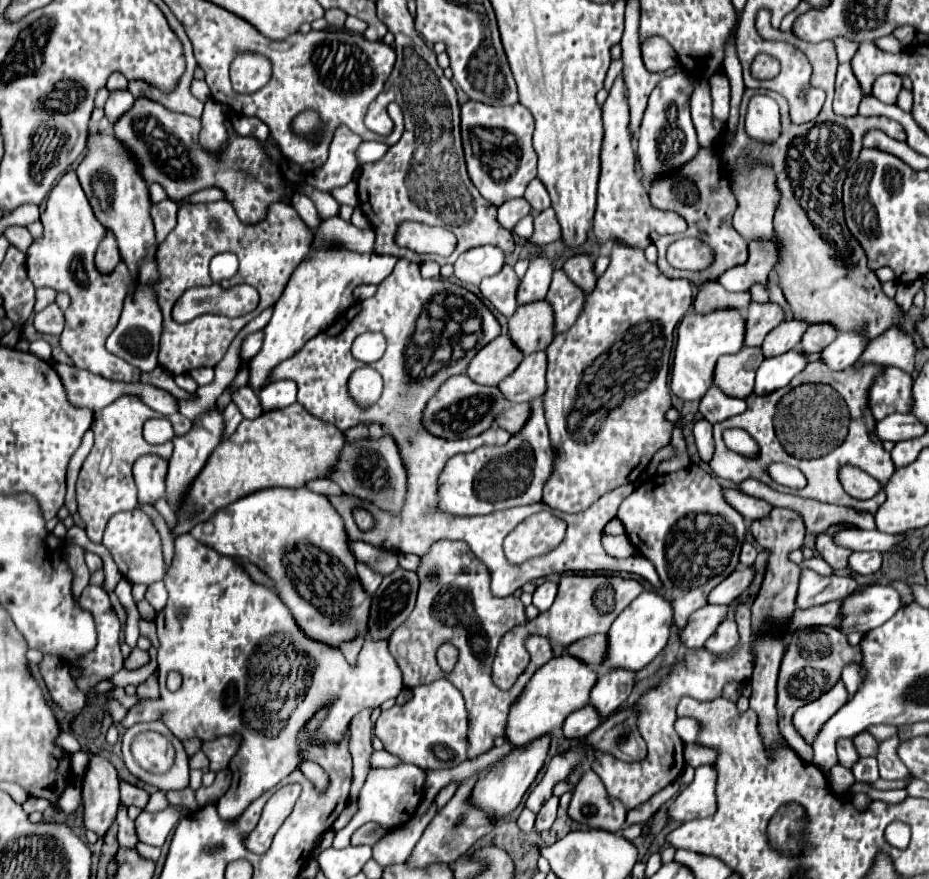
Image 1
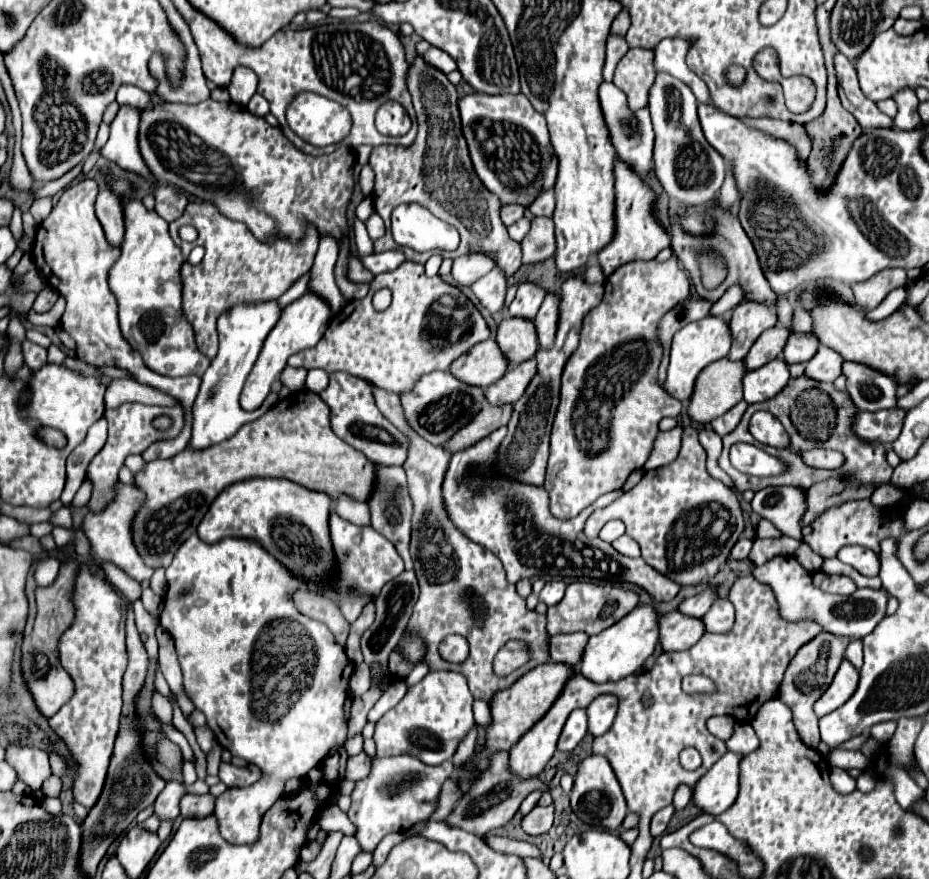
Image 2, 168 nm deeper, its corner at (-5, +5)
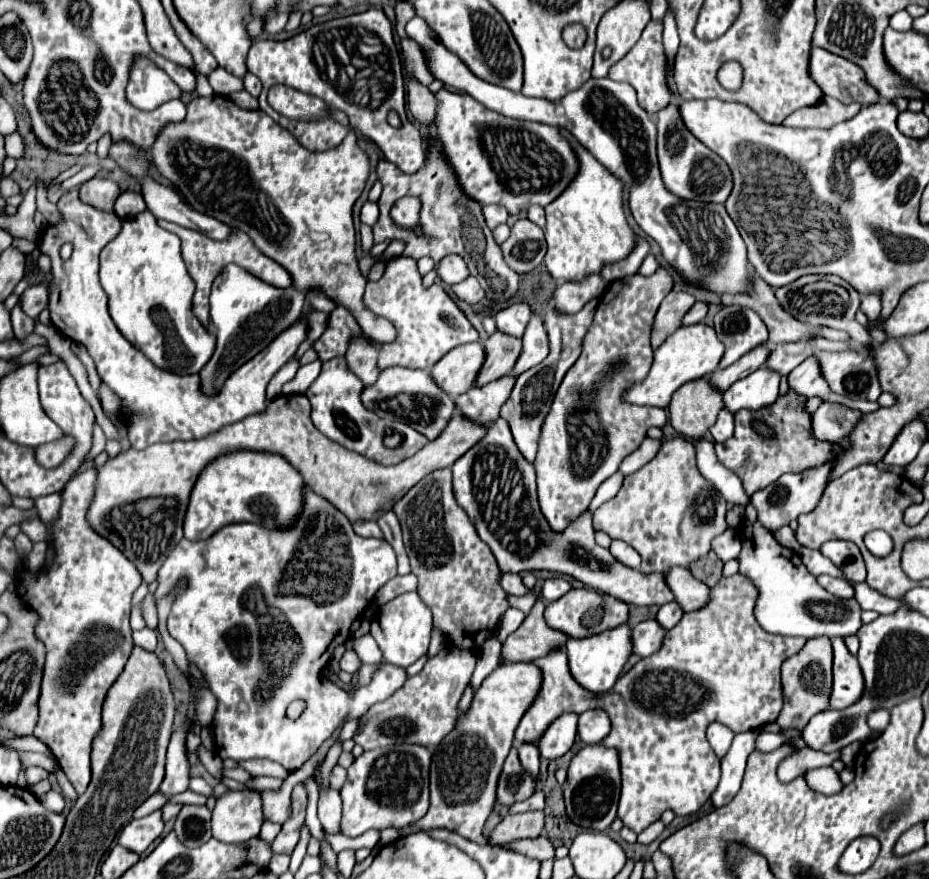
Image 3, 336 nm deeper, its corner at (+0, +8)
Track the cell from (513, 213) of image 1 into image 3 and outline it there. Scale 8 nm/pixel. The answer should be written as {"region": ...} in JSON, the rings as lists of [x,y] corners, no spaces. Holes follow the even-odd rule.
{"region":[[[485,205],[483,215],[485,215],[485,221],[489,223],[491,229],[495,229],[501,223],[507,223],[507,219],[509,219],[509,211],[501,205]]]}

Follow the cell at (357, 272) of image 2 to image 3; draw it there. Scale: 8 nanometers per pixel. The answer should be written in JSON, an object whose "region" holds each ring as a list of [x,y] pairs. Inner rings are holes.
{"region":[[[211,95],[189,101],[185,119],[167,123],[157,133],[149,153],[153,167],[179,189],[179,193],[195,211],[247,233],[259,251],[289,269],[293,283],[301,291],[319,287],[337,305],[353,309],[357,323],[365,335],[371,335],[371,339],[381,343],[395,339],[395,331],[387,319],[381,319],[361,307],[361,295],[367,281],[361,275],[355,257],[355,229],[351,221],[351,209],[365,189],[369,161],[359,149],[353,131],[341,141],[341,145],[321,153],[311,153],[263,111],[247,111],[223,95]]]}

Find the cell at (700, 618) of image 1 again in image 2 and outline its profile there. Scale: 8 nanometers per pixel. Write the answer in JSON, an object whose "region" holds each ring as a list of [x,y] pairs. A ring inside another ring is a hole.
{"region":[[[668,612],[658,620],[658,638],[664,652],[688,650],[704,634],[704,622],[700,618],[688,618],[680,612]]]}

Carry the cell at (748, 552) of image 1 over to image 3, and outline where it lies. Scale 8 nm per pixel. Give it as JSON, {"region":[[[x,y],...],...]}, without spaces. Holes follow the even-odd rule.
{"region":[[[727,529],[723,535],[719,535],[715,541],[713,541],[713,551],[717,553],[717,557],[721,561],[729,561],[729,559],[735,559],[741,551],[741,541],[737,537],[737,533],[733,529]]]}

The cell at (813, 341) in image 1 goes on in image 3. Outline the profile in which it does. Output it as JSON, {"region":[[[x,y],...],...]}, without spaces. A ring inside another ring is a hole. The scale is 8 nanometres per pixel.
{"region":[[[807,341],[797,343],[781,343],[781,347],[773,347],[767,359],[767,367],[777,371],[779,375],[789,375],[799,363],[813,355],[813,347]]]}

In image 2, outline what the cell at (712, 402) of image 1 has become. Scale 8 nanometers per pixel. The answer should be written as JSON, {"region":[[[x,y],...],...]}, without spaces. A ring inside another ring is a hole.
{"region":[[[744,400],[738,402],[730,412],[726,412],[724,416],[716,418],[716,420],[710,424],[712,430],[714,430],[718,436],[726,436],[726,434],[730,434],[730,432],[738,426],[738,422],[740,422],[742,414],[746,412],[746,408],[748,408],[748,404],[746,404]]]}

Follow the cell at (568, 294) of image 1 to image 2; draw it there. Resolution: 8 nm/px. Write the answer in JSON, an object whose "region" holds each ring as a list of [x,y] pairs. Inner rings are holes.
{"region":[[[548,294],[546,300],[542,302],[536,318],[536,336],[538,336],[538,346],[540,348],[550,348],[556,336],[556,326],[558,326],[558,296]]]}

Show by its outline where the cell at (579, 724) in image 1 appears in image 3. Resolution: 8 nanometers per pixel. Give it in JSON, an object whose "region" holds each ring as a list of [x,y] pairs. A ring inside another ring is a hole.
{"region":[[[565,713],[557,717],[555,723],[545,731],[545,737],[541,737],[541,741],[537,743],[545,759],[557,759],[573,747],[577,735],[577,719],[577,713]]]}

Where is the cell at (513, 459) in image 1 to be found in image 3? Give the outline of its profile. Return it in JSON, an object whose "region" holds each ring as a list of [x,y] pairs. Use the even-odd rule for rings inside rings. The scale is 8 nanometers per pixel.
{"region":[[[593,297],[581,311],[577,313],[561,313],[555,307],[549,307],[543,323],[549,335],[549,355],[535,367],[531,367],[529,371],[521,373],[517,377],[517,383],[513,387],[511,397],[505,401],[505,405],[501,407],[501,417],[509,423],[511,433],[513,433],[513,441],[517,445],[517,449],[521,451],[521,455],[533,463],[535,455],[537,455],[537,445],[539,445],[539,435],[541,435],[541,427],[543,427],[543,419],[551,409],[553,397],[557,393],[557,387],[565,375],[565,371],[577,361],[579,353],[581,353],[581,343],[585,337],[585,331],[589,329],[591,321],[593,321],[593,313],[597,307],[597,297]]]}

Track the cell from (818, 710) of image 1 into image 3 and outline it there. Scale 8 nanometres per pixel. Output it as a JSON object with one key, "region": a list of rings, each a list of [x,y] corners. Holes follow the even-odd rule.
{"region":[[[833,637],[833,691],[829,697],[831,709],[845,709],[861,697],[863,691],[863,675],[859,663],[853,655],[849,655],[841,637]]]}

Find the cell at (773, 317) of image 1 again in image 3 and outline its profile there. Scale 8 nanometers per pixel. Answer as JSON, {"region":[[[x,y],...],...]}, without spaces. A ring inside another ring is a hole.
{"region":[[[739,305],[723,307],[715,315],[715,331],[725,345],[719,369],[729,367],[741,355],[767,341],[767,327],[761,317],[753,309]]]}

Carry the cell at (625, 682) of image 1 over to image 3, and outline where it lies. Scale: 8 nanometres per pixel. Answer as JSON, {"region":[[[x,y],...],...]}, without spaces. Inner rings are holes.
{"region":[[[589,709],[579,715],[579,737],[589,745],[595,745],[605,739],[609,729],[611,721],[603,709]]]}

